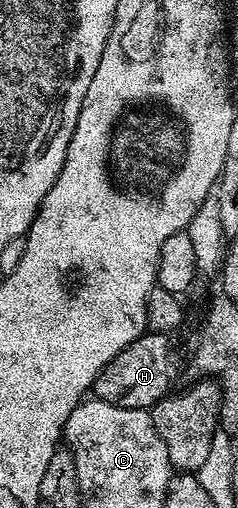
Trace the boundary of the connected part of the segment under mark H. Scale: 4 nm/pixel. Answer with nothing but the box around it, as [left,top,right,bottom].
[92,333,181,409]

